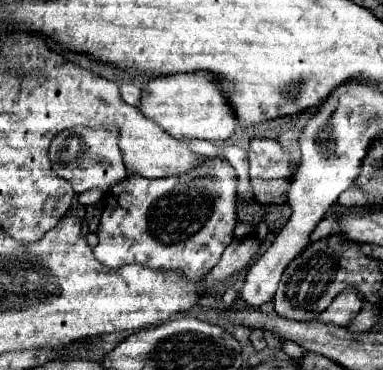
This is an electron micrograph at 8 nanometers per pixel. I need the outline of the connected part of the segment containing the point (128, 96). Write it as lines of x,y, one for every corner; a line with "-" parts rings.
121,84
121,98
125,104
139,106
141,99
141,90
135,84

